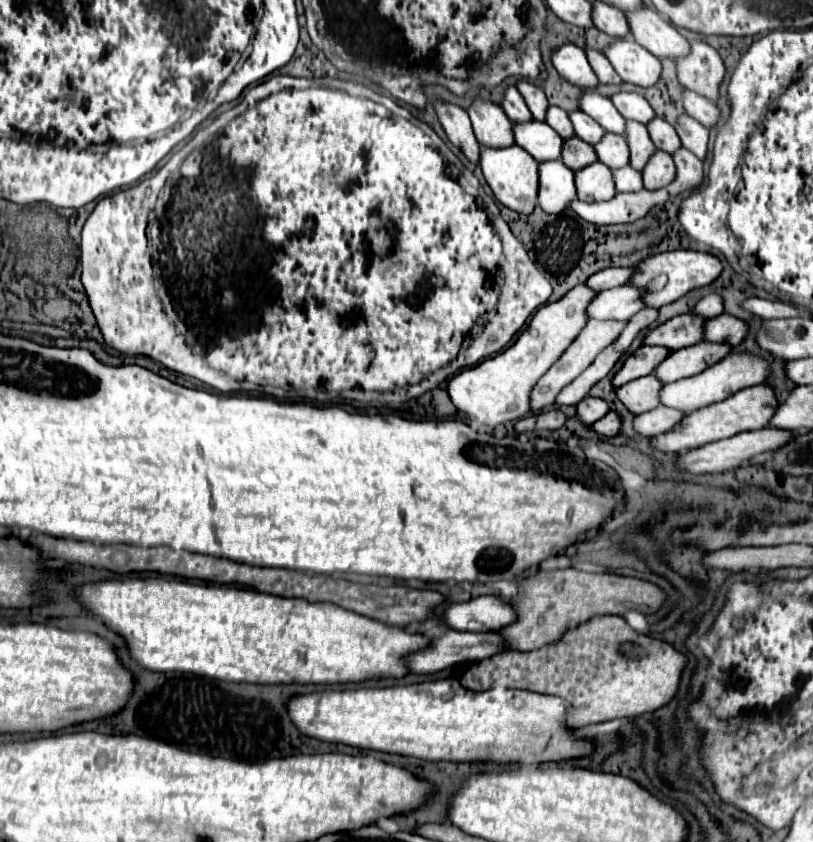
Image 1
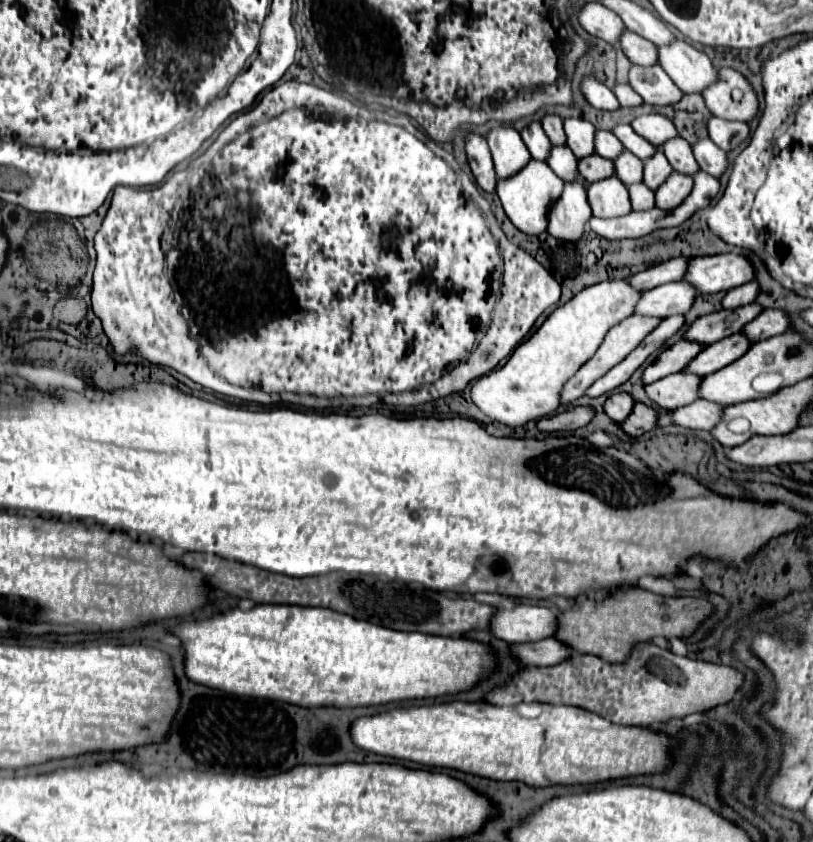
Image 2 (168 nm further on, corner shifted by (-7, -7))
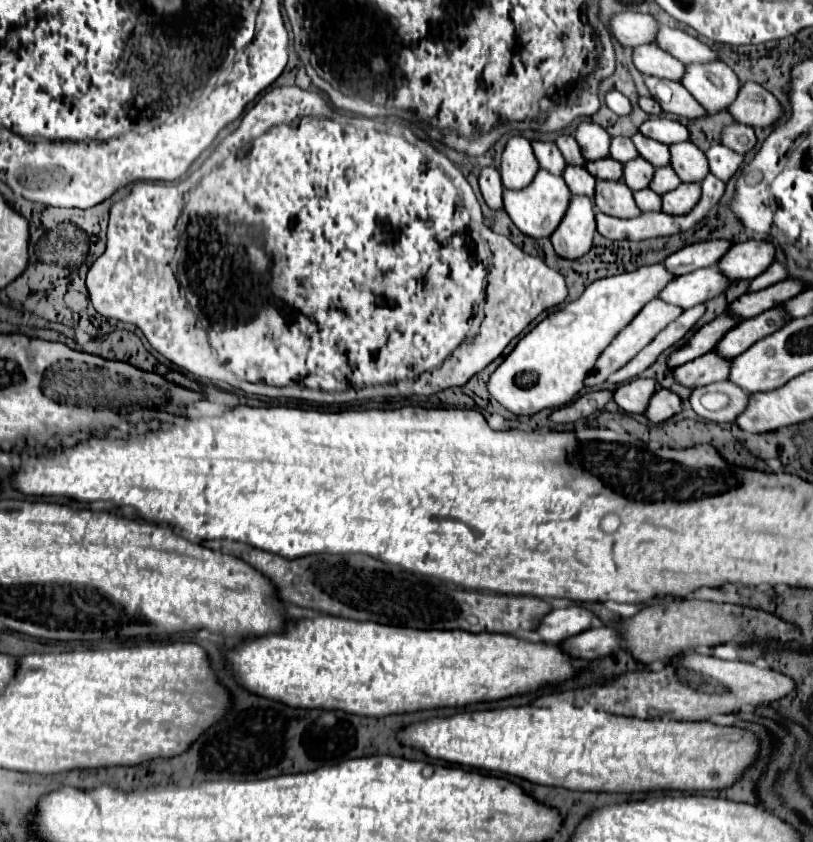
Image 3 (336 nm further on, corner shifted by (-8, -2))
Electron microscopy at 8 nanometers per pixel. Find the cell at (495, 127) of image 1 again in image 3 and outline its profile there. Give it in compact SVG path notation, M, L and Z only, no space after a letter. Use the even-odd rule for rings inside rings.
M512 136L502 150L502 184L510 190L520 190L526 182L532 182L538 172L538 160L532 154L532 146L524 136Z

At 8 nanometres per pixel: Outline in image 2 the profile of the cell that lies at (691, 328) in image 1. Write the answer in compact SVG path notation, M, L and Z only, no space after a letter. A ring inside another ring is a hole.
M749 303L737 309L721 309L717 313L699 317L685 333L685 339L697 341L703 345L717 343L733 333L739 333L749 321L753 321L763 311L761 305Z

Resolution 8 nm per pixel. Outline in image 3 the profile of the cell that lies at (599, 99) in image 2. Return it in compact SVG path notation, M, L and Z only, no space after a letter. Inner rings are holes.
M618 90L606 92L606 106L608 106L612 112L616 112L618 116L626 116L626 114L632 112L630 100L628 100L624 94L620 94Z

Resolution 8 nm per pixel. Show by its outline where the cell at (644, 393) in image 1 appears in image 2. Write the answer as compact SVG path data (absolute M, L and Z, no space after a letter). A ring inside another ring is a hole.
M681 371L681 373L667 375L651 385L647 385L645 389L647 389L647 395L653 405L675 411L697 399L697 389L699 389L701 381L703 381L703 377Z

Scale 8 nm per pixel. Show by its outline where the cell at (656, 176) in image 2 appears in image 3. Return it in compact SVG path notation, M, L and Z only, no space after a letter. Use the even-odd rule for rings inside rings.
M660 166L660 168L656 168L656 172L654 172L654 178L652 178L652 182L650 182L650 188L652 188L656 194L664 194L664 192L674 190L678 184L680 184L680 178L678 178L676 172L672 170L672 166Z

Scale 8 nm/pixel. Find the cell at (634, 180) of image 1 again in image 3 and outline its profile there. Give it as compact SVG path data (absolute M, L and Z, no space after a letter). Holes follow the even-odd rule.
M650 188L634 192L634 200L636 200L636 204L638 204L638 208L642 212L650 212L650 210L660 210L662 208L660 196L654 190L650 190Z

